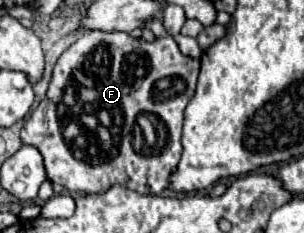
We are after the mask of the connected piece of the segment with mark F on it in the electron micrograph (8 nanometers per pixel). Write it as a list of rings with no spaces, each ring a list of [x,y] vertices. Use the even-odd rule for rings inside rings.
[[[86,30],[56,62],[52,82],[48,88],[46,100],[32,112],[22,128],[22,142],[36,146],[46,164],[48,180],[64,186],[70,192],[84,194],[102,194],[110,186],[120,184],[128,190],[140,194],[158,194],[168,188],[168,176],[176,168],[182,154],[182,120],[184,108],[192,100],[196,82],[200,72],[200,60],[186,56],[180,52],[176,40],[172,36],[156,38],[154,42],[146,42],[142,38],[132,38],[126,32],[102,32],[102,30]],[[94,50],[106,50],[104,56]],[[148,116],[148,142],[140,134],[138,118]],[[68,122],[76,122],[84,128],[82,136],[66,136]]]

